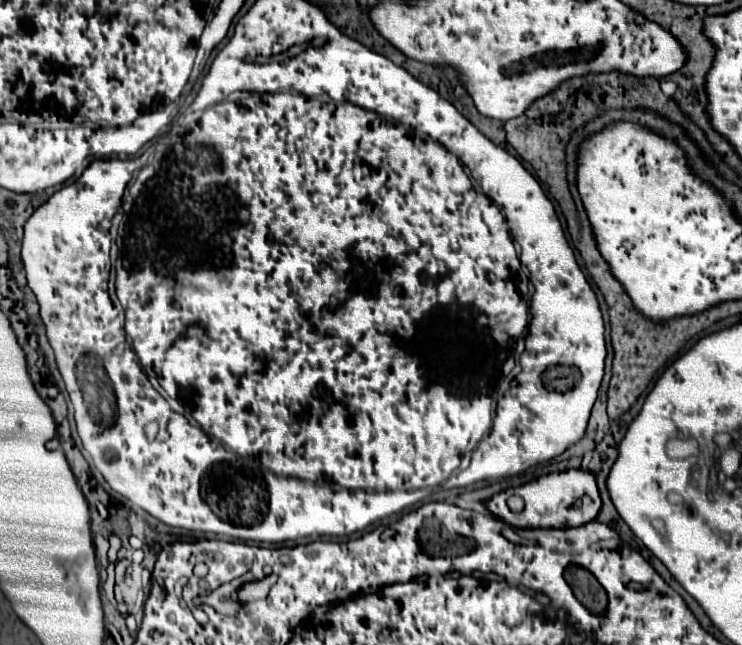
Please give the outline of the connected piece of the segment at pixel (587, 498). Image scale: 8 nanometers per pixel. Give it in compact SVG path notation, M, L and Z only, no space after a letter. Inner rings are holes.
M568 469L568 471L560 471L560 473L548 473L544 477L538 477L536 481L524 483L520 487L514 489L506 489L498 495L494 495L486 507L492 511L492 515L502 517L502 521L514 525L514 527L522 527L522 529L534 529L534 527L580 527L582 523L588 523L592 519L598 517L602 499L600 499L600 491L596 485L596 477L590 471L584 469ZM512 495L520 495L526 503L522 513L514 513L508 509L506 501Z

